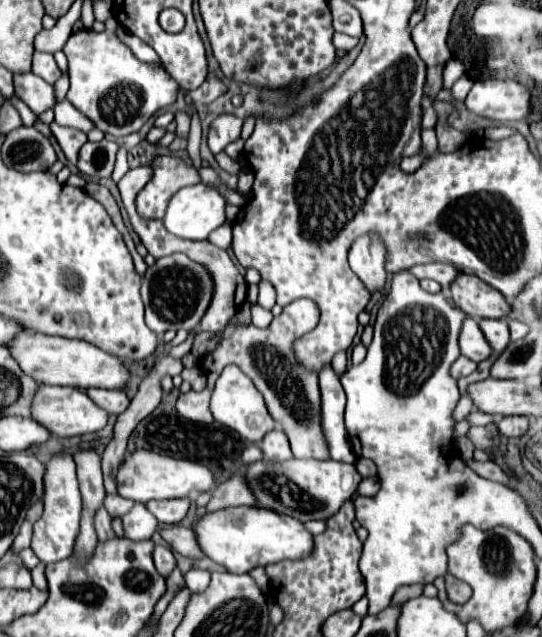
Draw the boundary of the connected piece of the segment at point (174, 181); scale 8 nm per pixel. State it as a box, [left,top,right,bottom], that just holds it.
[137,157,199,219]

